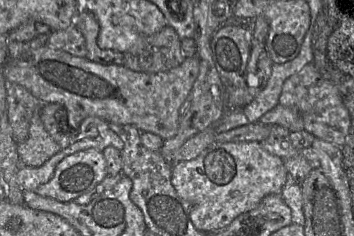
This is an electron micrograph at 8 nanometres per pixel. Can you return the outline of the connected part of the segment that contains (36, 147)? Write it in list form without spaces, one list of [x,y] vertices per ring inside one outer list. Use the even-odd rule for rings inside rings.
[[[40,111],[36,112],[30,121],[27,140],[17,145],[21,165],[40,167],[60,150],[59,143],[46,131]]]

